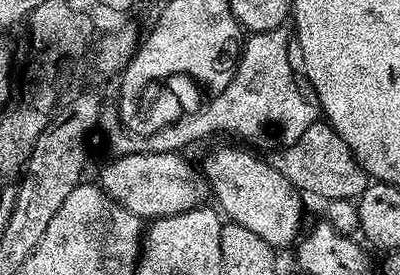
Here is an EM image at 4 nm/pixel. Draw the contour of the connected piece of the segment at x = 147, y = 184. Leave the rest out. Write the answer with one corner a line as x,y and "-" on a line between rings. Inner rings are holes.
129,153
116,155
103,167
97,178
98,186
115,203
127,207
129,213
144,221
160,219
165,215
185,213
200,206
208,198
209,188
202,170
180,153

